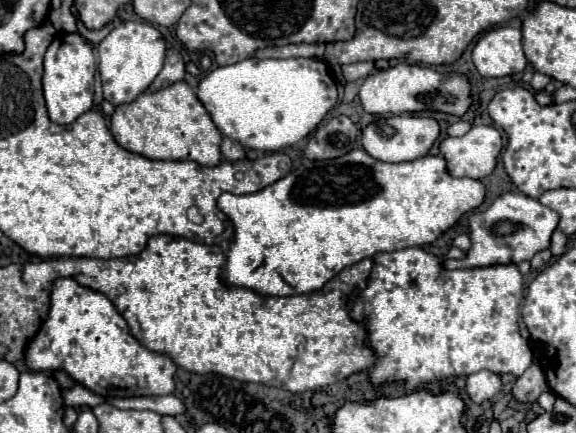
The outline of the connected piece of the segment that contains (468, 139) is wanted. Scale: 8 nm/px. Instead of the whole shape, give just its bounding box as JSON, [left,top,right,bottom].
[440,126,504,180]

